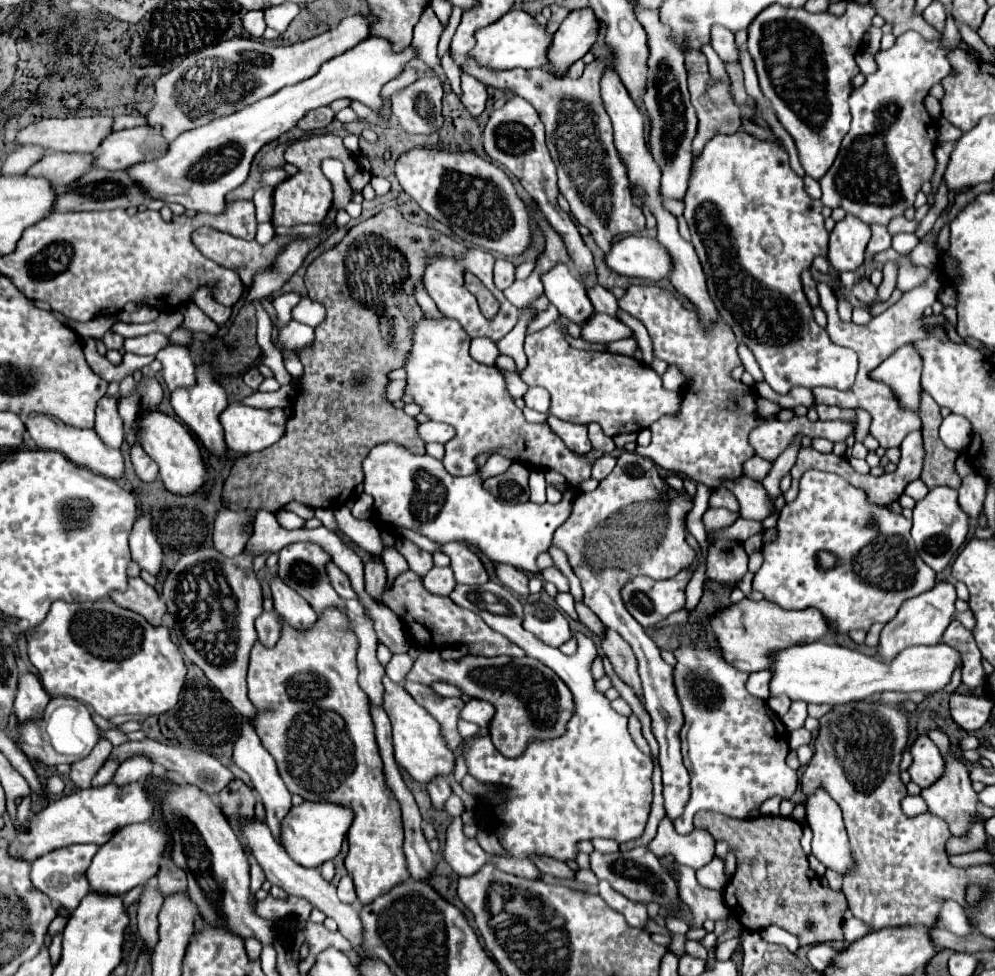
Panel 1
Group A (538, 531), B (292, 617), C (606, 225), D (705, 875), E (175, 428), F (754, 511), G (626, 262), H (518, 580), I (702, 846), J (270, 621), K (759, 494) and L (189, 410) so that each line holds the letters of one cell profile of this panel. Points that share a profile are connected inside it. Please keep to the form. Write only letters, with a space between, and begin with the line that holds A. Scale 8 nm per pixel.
A
B
C
D
E
F K
G
H
I
J
L

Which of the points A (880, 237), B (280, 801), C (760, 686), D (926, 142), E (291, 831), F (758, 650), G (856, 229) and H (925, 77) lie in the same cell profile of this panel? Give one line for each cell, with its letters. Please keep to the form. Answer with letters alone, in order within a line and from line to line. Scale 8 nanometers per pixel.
A
B
C
D H
E
F
G

